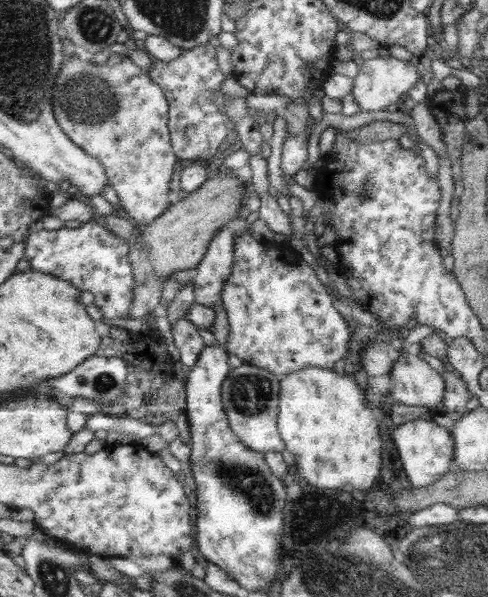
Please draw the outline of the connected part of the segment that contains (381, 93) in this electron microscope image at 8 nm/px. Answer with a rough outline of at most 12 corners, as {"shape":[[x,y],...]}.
{"shape":[[397,56],[363,61],[353,98],[362,112],[382,112],[418,81]]}

